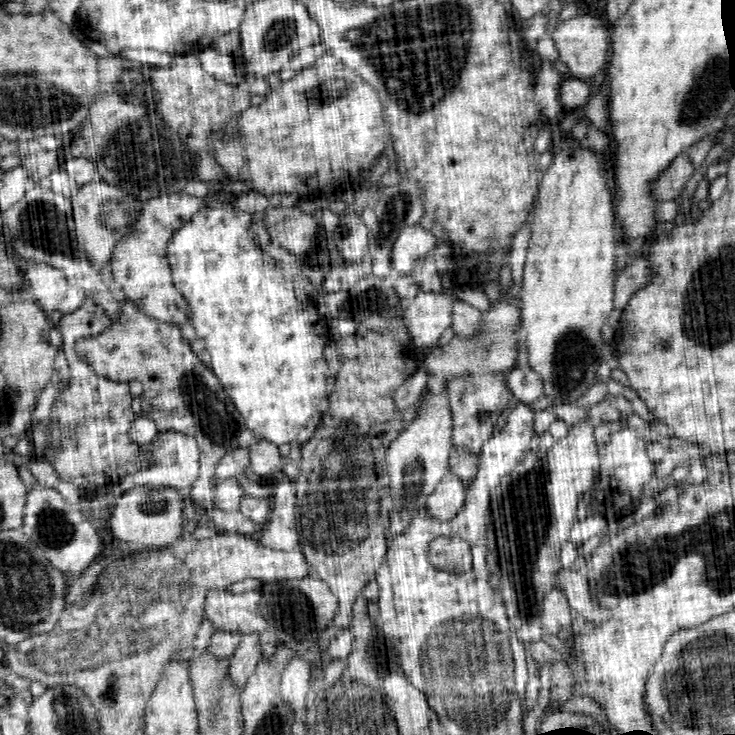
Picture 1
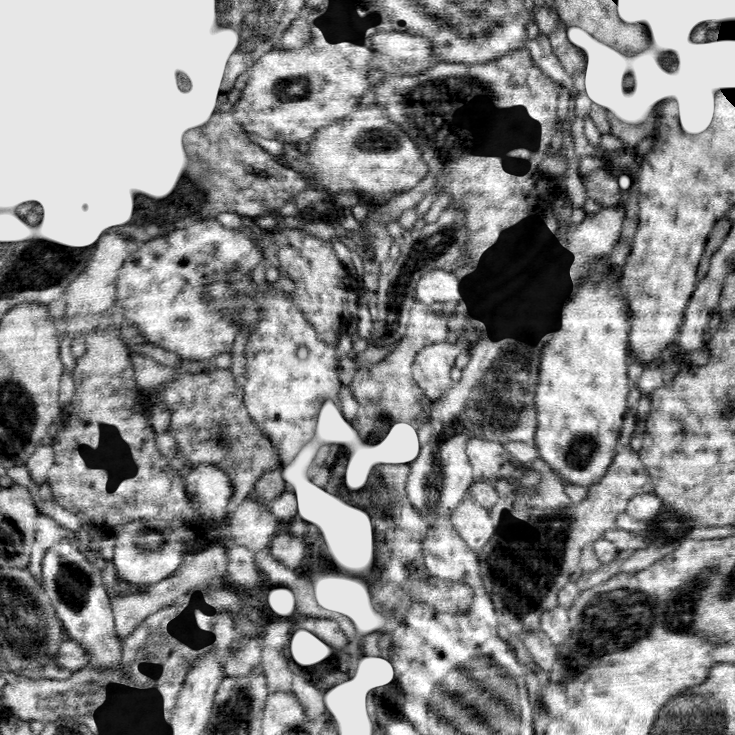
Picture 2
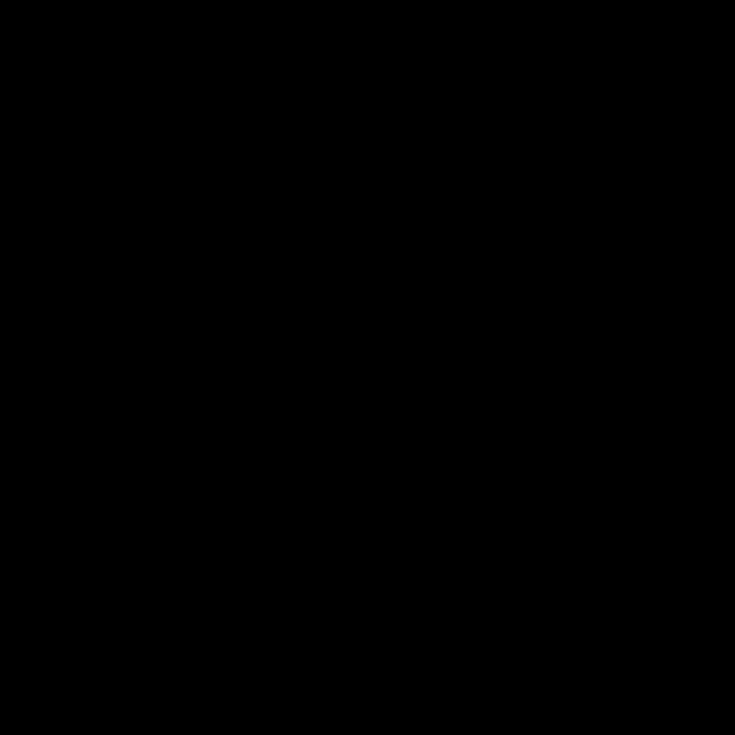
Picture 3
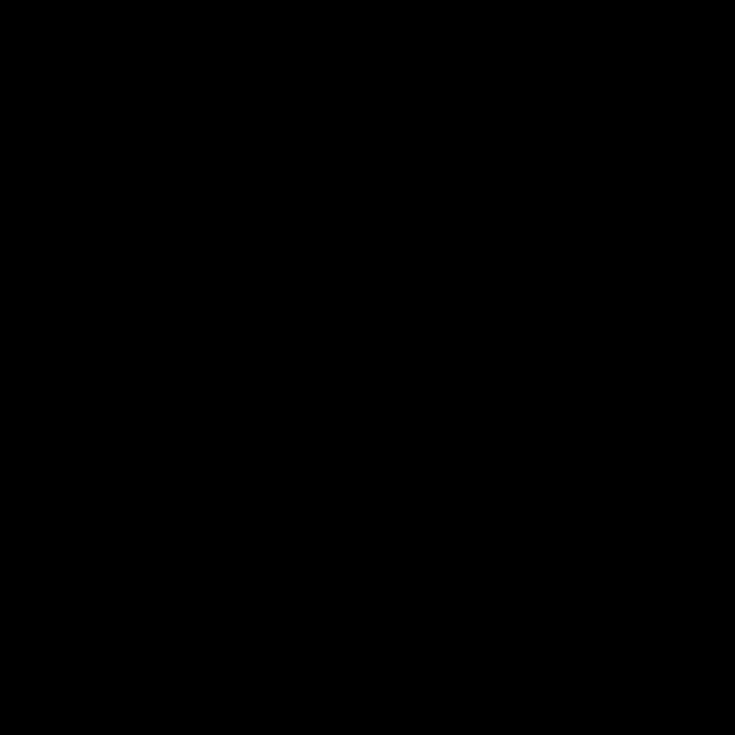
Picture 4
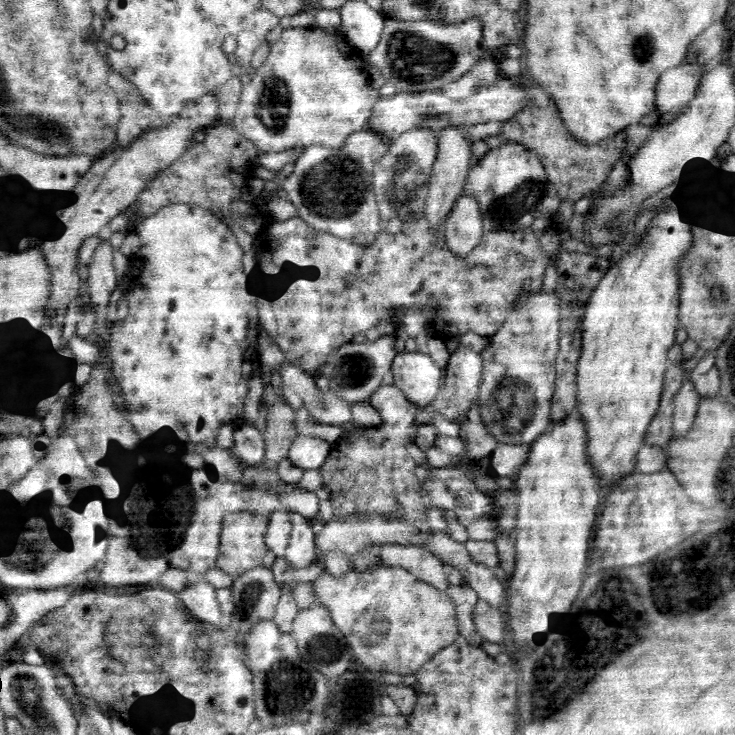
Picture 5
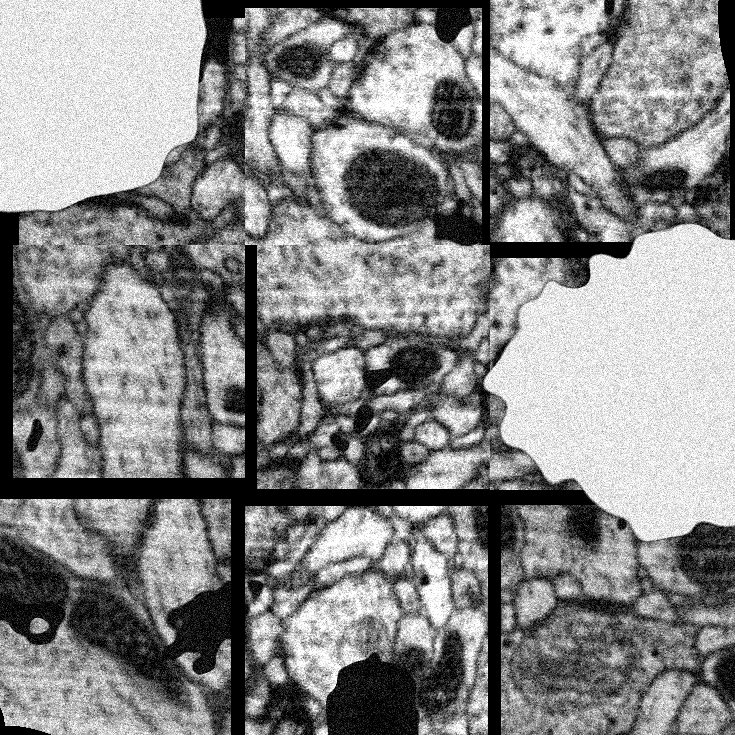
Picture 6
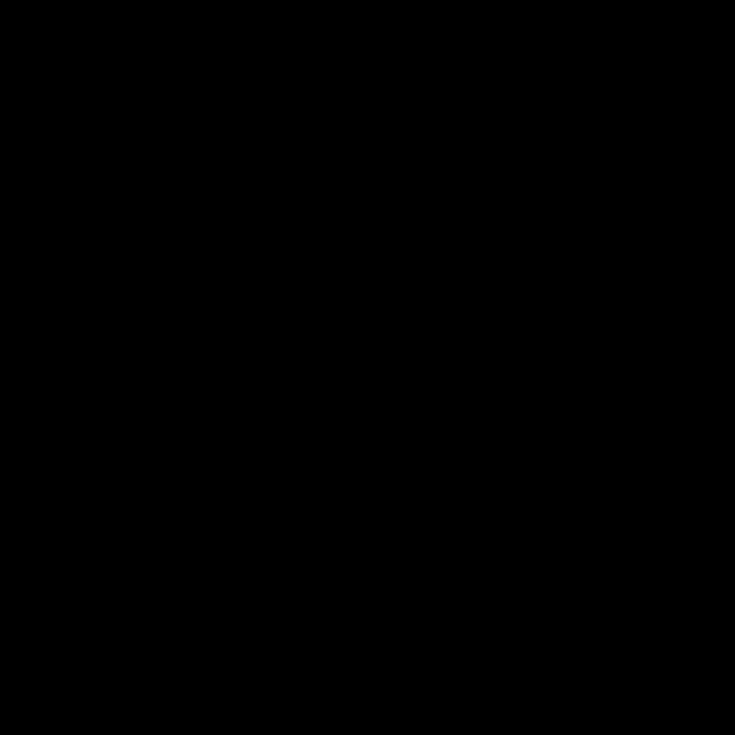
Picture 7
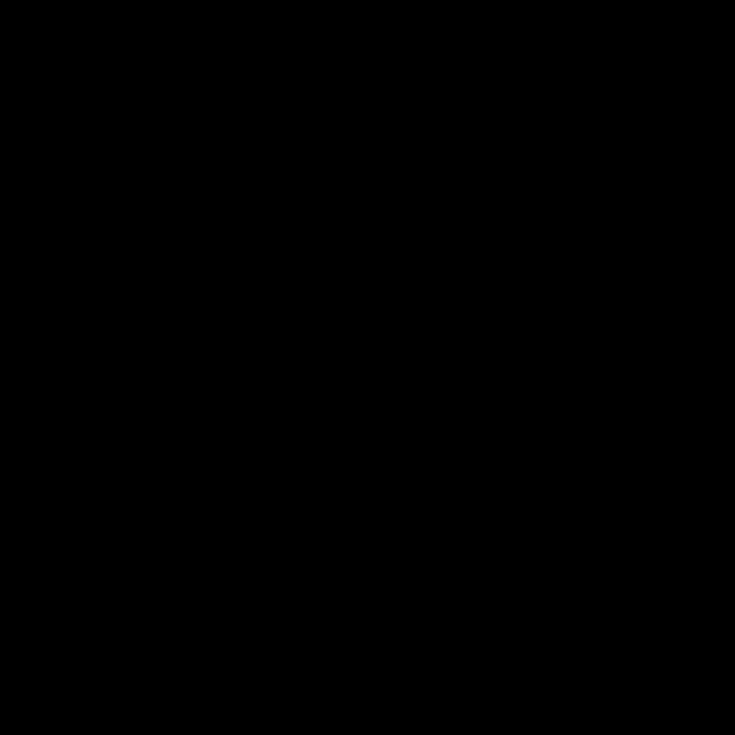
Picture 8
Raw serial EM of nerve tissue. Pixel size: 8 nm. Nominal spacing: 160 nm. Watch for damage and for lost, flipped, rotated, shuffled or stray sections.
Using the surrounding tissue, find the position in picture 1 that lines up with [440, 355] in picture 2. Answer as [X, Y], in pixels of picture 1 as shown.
[429, 299]

